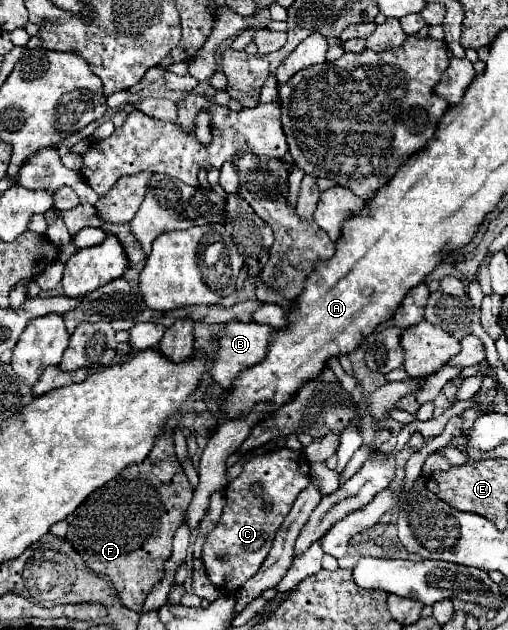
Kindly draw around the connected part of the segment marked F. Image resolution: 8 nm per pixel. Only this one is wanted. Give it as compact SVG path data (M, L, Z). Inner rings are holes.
M159 434L153 450L141 464L125 468L109 484L101 486L91 496L87 496L87 500L83 500L81 506L67 516L69 522L67 540L77 548L87 566L91 566L95 572L107 574L115 582L123 606L139 612L153 584L159 584L163 580L165 562L171 558L173 534L181 526L189 502L191 502L191 486L181 462L175 456L173 438L169 434Z

